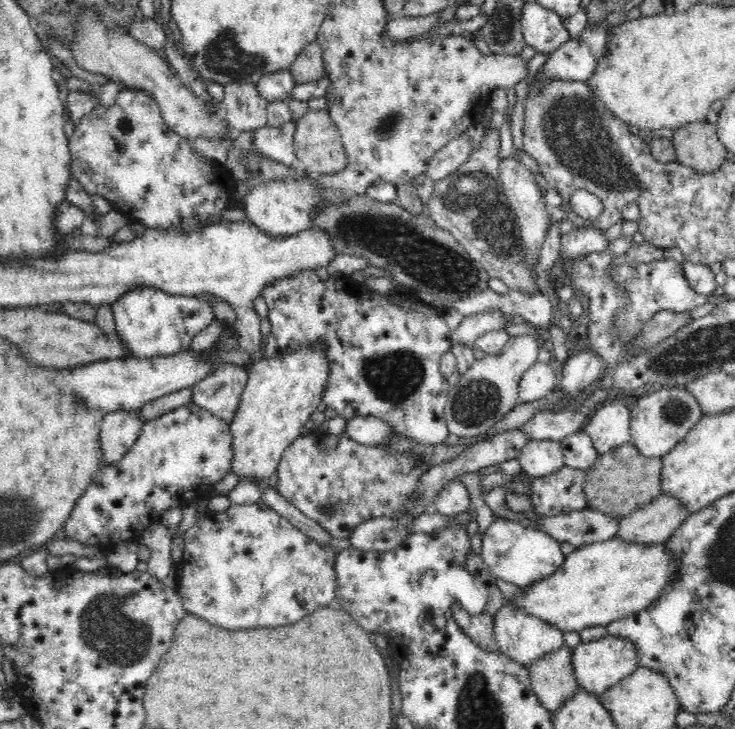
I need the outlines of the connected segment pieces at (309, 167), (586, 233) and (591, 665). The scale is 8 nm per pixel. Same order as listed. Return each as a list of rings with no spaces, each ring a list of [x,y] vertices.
[[[327,109],[306,110],[297,120],[294,136],[294,150],[306,173],[336,174],[348,164],[347,152],[343,145],[339,128],[335,125]]]
[[[624,217],[620,218],[616,224],[610,226],[608,232],[598,229],[597,226],[590,227],[588,224],[584,227],[573,228],[569,233],[561,235],[558,262],[564,266],[566,259],[573,261],[587,254],[608,249],[609,242],[621,237],[622,224],[625,221]]]
[[[608,636],[600,640],[580,643],[572,651],[572,666],[577,685],[588,694],[604,694],[611,686],[618,684],[639,666],[636,647],[627,638]]]

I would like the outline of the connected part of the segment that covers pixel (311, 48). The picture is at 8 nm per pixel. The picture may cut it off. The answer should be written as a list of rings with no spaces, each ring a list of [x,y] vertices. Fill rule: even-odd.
[[[310,41],[294,59],[289,68],[295,85],[311,83],[325,76],[323,50],[320,43]]]

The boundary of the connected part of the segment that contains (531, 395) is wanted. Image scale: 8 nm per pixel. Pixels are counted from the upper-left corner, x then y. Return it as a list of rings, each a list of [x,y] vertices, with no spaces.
[[[537,362],[524,371],[519,384],[518,400],[527,403],[545,397],[556,386],[556,372],[552,364]]]

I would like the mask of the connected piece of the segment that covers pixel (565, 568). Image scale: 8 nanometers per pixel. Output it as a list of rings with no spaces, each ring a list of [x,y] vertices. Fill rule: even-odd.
[[[617,536],[602,542],[584,545],[565,556],[563,566],[550,576],[536,581],[533,585],[521,587],[522,594],[506,604],[512,604],[541,618],[562,632],[579,632],[584,628],[610,624],[619,621],[629,614],[639,613],[648,608],[663,591],[667,584],[673,582],[675,574],[680,571],[675,556],[667,550],[664,542],[652,546],[644,546],[636,542],[624,542]]]

